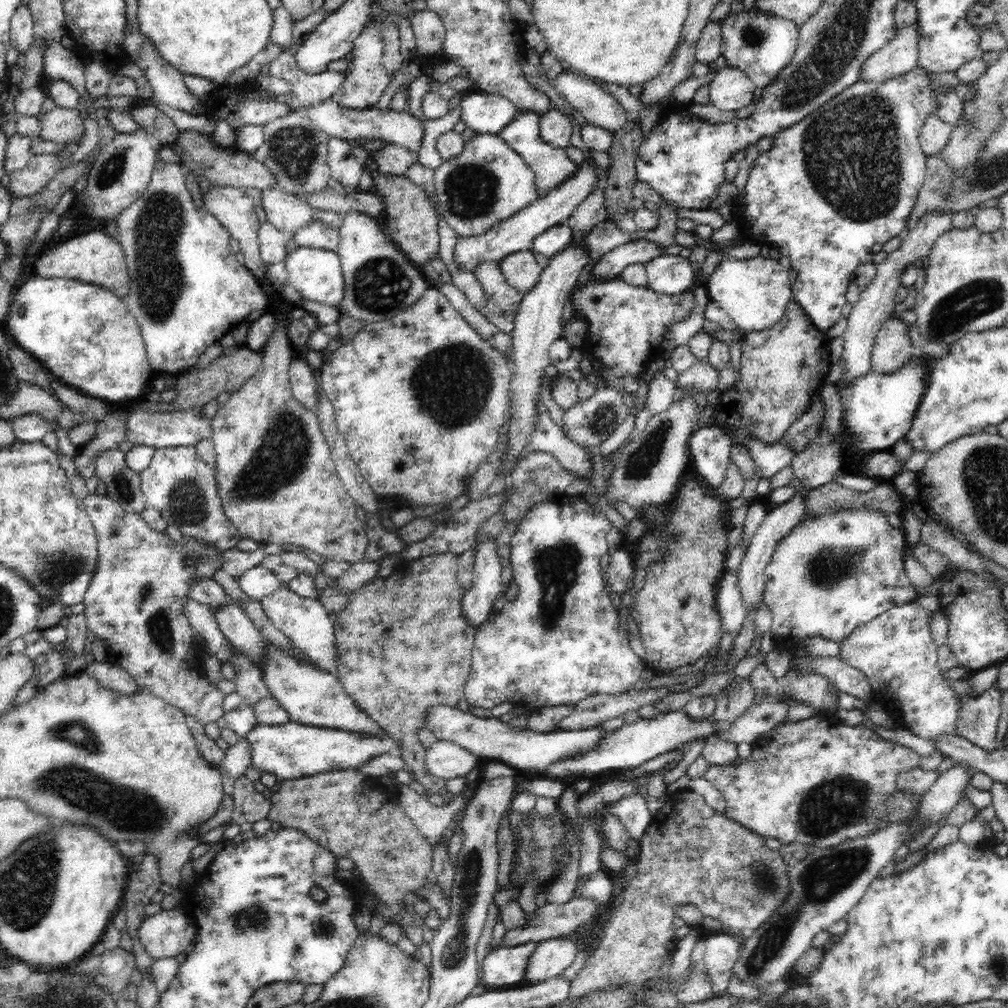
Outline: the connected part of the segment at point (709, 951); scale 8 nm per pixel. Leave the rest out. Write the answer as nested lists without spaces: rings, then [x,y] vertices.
[[[731,932],[705,938],[705,954],[701,966],[707,970],[714,996],[726,994],[728,982],[733,976],[733,966],[740,958],[740,948],[740,942]]]

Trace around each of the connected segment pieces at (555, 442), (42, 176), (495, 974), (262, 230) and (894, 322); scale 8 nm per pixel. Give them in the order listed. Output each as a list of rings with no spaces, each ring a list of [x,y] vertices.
[[[544,404],[539,405],[539,410],[541,414],[538,416],[538,422],[520,459],[536,451],[552,453],[567,472],[581,480],[589,480],[588,484],[590,484],[594,470],[586,449],[580,445],[574,446],[573,442],[564,435],[562,428],[552,421],[549,410]]]
[[[54,153],[34,155],[22,170],[9,174],[7,189],[14,197],[32,197],[66,167],[62,161]]]
[[[530,942],[516,947],[494,949],[484,960],[480,982],[491,989],[515,988],[521,985],[526,963],[536,946],[536,942]]]
[[[261,218],[258,238],[259,251],[264,264],[268,266],[285,260],[287,257],[285,246],[289,238],[286,234]]]
[[[893,313],[882,324],[872,348],[871,372],[893,374],[913,358],[915,351],[906,325],[902,317]]]

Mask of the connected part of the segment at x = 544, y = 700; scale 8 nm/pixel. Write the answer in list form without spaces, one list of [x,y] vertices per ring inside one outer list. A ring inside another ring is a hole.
[[[588,499],[572,500],[572,502],[560,502],[559,500],[544,500],[536,506],[530,506],[522,522],[518,524],[514,536],[511,540],[510,564],[513,570],[513,580],[519,587],[519,591],[514,600],[507,604],[498,613],[494,613],[486,622],[483,622],[476,631],[473,642],[471,669],[465,684],[465,693],[469,706],[474,708],[494,708],[502,702],[511,702],[514,705],[521,705],[528,713],[537,709],[549,706],[576,706],[578,702],[588,696],[598,694],[617,695],[625,693],[640,680],[640,674],[646,666],[646,662],[640,659],[628,645],[628,635],[626,630],[620,626],[619,613],[614,610],[612,600],[604,593],[604,580],[602,579],[602,569],[600,560],[603,554],[608,553],[608,542],[606,534],[612,524],[609,518],[600,510],[594,508]]]

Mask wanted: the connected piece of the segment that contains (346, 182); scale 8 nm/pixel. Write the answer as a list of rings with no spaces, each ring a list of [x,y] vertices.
[[[331,138],[328,141],[328,166],[332,178],[339,180],[343,186],[356,188],[360,182],[363,164],[352,153],[355,148],[344,139]]]

